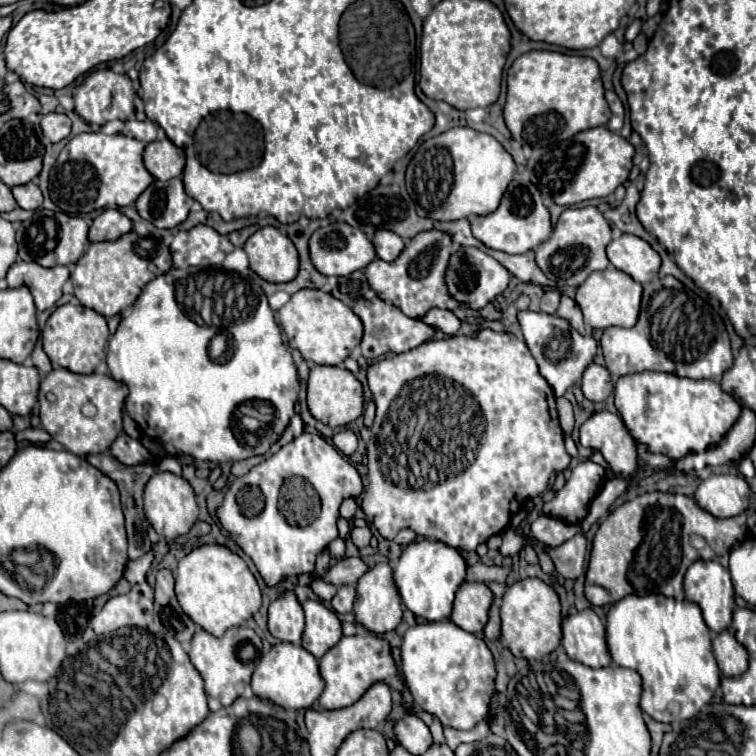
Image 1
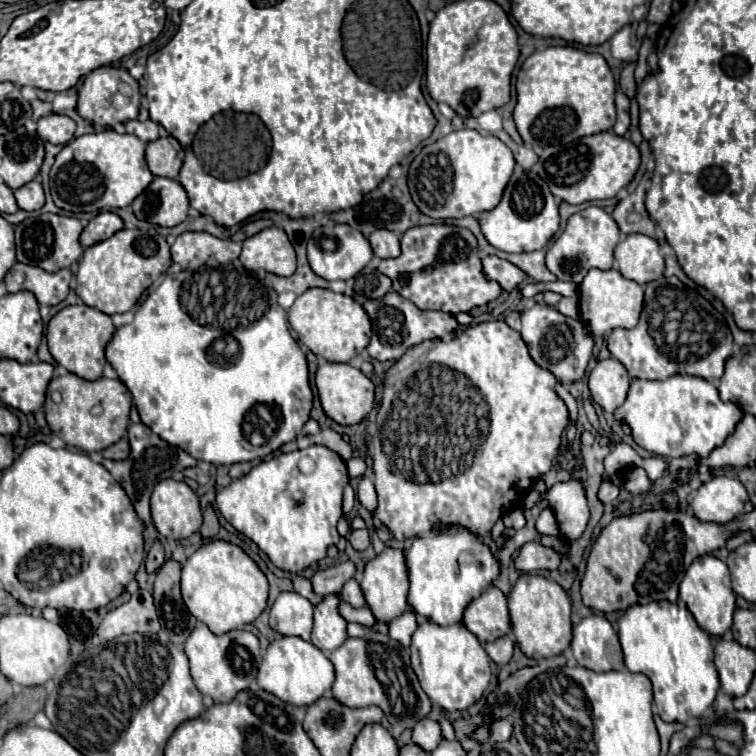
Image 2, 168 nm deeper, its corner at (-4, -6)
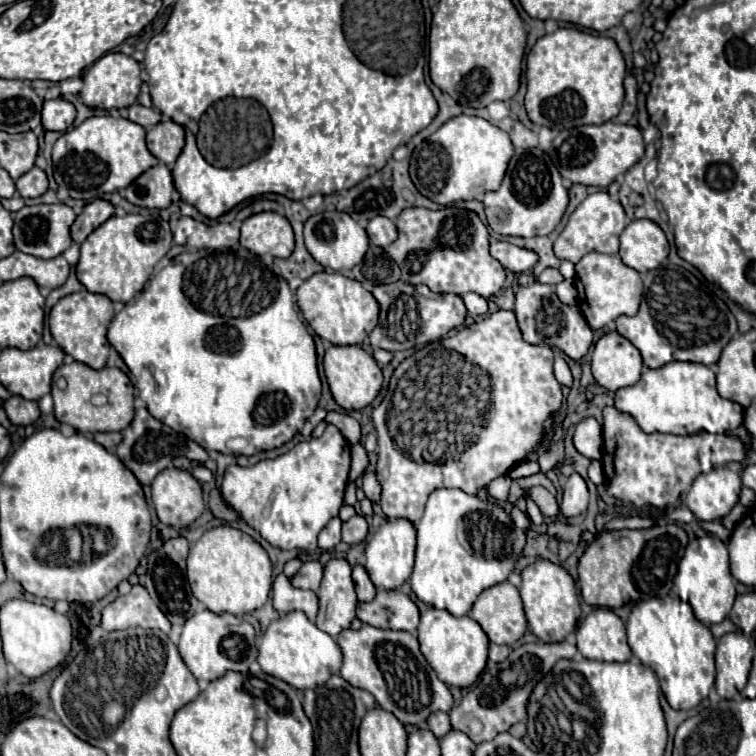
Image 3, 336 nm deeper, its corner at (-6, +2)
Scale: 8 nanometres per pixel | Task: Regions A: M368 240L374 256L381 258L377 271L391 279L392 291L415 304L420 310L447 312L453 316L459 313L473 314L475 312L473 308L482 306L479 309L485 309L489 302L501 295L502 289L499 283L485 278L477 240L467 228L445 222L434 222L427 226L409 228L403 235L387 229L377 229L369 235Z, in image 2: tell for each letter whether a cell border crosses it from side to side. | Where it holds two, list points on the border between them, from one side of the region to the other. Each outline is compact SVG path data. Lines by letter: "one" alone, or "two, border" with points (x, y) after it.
A: two, border (400, 235), (400, 253), (396, 257), (381, 259)

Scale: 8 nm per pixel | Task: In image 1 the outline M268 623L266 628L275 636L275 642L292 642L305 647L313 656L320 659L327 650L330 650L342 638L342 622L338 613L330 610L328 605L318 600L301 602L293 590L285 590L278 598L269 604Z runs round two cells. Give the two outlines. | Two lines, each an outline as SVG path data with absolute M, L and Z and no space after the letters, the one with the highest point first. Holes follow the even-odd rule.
M285 590L269 604L266 628L275 636L275 642L301 645L306 618L303 605L293 590Z
M307 600L302 605L306 625L300 646L320 659L342 638L342 622L338 613L330 610L322 601Z

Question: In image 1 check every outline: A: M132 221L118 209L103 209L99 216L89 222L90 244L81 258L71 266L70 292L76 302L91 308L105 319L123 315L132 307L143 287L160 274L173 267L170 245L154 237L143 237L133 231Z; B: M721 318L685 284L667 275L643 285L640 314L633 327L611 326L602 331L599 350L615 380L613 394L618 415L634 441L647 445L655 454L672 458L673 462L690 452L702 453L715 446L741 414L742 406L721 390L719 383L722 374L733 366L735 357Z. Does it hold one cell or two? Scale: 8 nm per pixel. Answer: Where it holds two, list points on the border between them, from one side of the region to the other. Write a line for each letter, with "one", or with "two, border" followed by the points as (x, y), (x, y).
A: two, border (132, 231), (122, 233), (115, 239), (90, 242)
B: two, border (615, 380), (628, 373), (652, 370), (675, 373), (692, 379), (713, 379), (718, 382)

